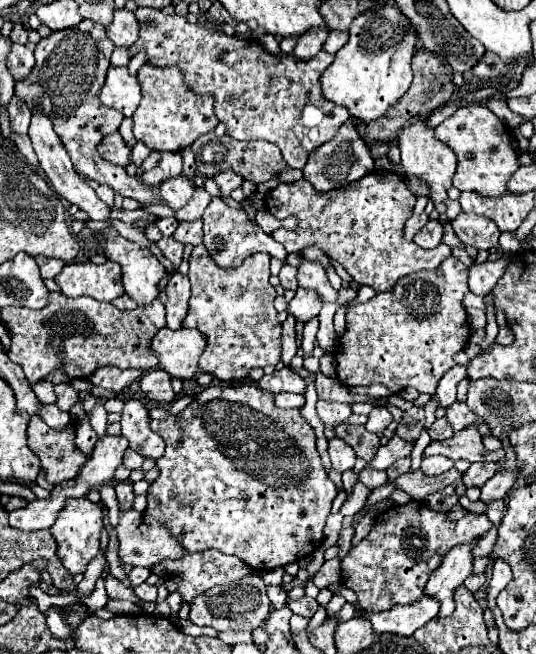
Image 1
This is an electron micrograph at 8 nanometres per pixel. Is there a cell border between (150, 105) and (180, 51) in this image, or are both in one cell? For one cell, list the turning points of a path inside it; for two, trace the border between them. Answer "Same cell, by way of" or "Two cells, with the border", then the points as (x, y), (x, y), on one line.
Two cells, with the border (147, 62), (159, 68), (176, 66), (183, 73), (185, 84), (190, 91), (193, 91), (196, 95), (213, 95), (213, 110), (219, 122)

